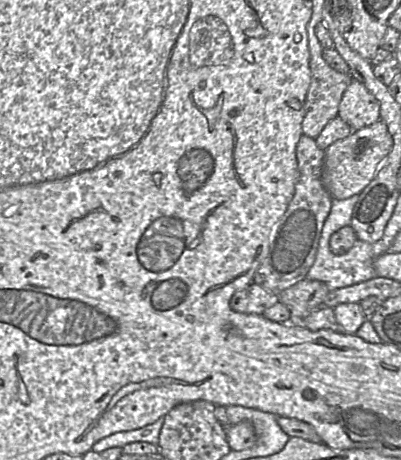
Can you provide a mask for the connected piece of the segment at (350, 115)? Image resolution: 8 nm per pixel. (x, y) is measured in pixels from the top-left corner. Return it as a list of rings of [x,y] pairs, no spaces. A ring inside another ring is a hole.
[[[353,80],[343,93],[338,116],[352,130],[359,130],[380,120],[380,104],[362,83]]]

